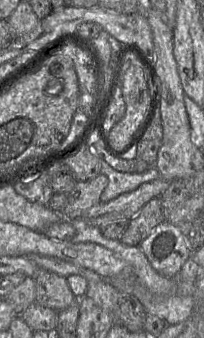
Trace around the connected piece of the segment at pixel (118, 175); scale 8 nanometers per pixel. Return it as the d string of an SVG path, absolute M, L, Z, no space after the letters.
M100 159L101 174L108 178L108 185L100 196L101 203L108 202L117 196L135 190L141 184L161 177L156 166L151 166L142 173L125 173L113 169L103 159Z

